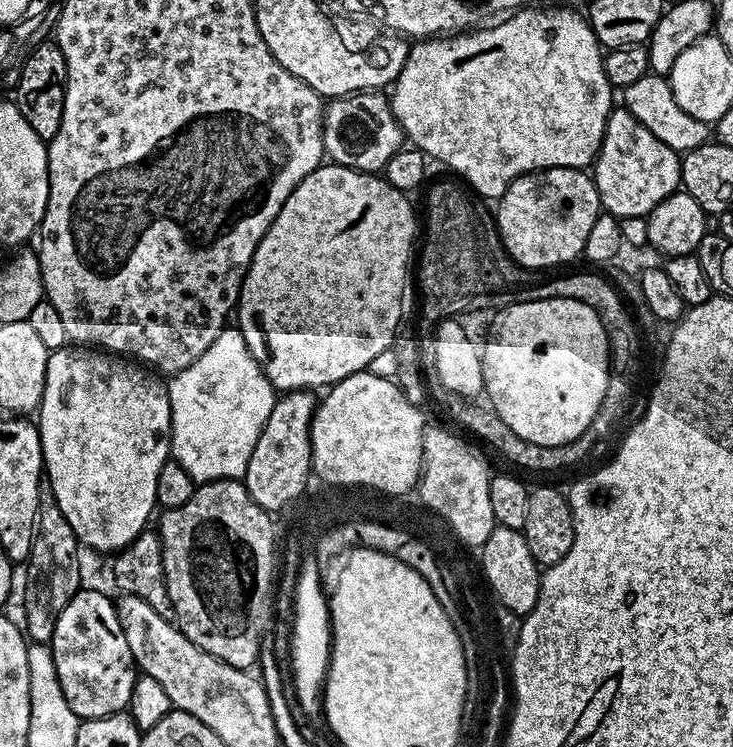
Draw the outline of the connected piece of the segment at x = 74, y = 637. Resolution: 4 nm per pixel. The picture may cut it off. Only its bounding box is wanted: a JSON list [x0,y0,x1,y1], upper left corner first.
[50,588,138,721]

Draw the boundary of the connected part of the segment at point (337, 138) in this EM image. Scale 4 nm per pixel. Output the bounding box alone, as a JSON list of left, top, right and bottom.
[324,91,406,173]

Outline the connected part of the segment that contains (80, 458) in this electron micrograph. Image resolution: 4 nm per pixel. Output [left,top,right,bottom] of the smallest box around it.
[38,346,172,554]

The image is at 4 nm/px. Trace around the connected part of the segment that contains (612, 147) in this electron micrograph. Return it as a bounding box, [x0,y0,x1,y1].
[592,107,681,220]

